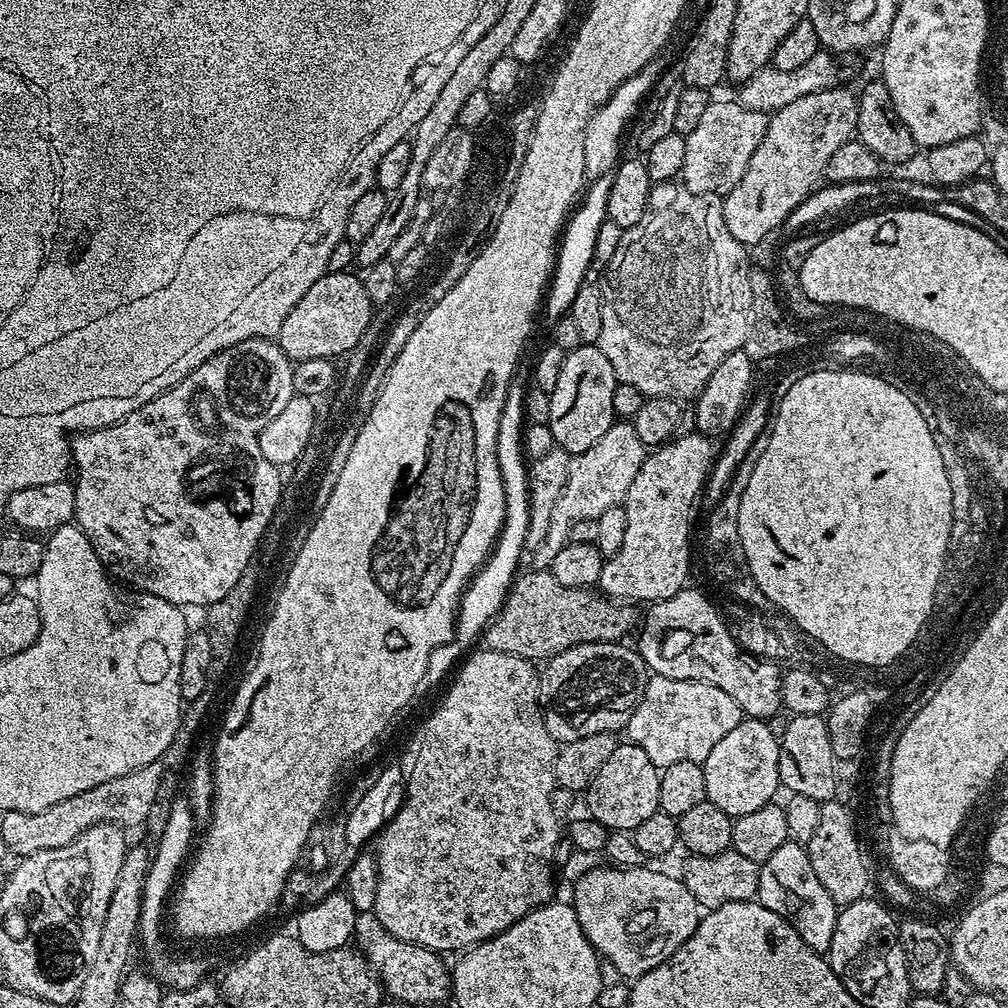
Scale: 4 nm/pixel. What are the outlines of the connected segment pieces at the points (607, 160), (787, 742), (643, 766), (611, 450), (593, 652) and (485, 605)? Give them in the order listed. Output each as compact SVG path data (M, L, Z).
M660 58L651 60L638 74L624 80L607 102L596 109L594 115L591 116L583 138L584 177L587 181L594 181L606 172L615 171L615 167L620 160L618 152L622 144L621 137L644 98L651 92L660 76L665 72L666 68L662 61L663 59Z
M792 716L786 734L780 737L778 774L781 785L796 796L823 802L835 794L837 758L831 749L828 722L824 716Z
M631 742L617 743L614 754L610 754L602 770L594 774L594 782L590 782L586 790L587 815L609 830L617 828L625 833L634 830L646 822L650 814L660 811L660 774L661 769L650 762L646 750Z
M614 422L610 430L606 430L606 434L602 434L594 446L590 446L590 450L575 453L571 457L569 477L566 478L561 497L554 503L545 541L530 556L537 569L544 570L551 565L554 554L558 554L558 550L569 543L568 535L576 522L597 520L610 507L623 505L630 490L630 482L634 482L634 474L638 474L645 455L642 438L638 438L631 422Z
M601 642L598 644L579 644L562 654L552 657L543 665L540 677L540 709L544 711L546 730L556 739L557 745L578 742L590 734L613 734L627 729L638 702L642 702L648 685L650 669L635 647L627 648L624 642Z
M517 370L512 374L512 380L508 383L502 414L498 422L496 453L498 454L498 470L502 474L502 486L504 487L504 526L500 530L500 535L488 559L484 562L484 567L472 577L468 587L464 589L464 595L460 597L454 638L449 640L447 644L435 648L430 654L430 662L426 666L426 674L424 675L425 681L429 685L431 683L442 683L441 685L443 685L445 683L444 675L448 671L451 673L457 667L461 657L465 655L464 648L469 647L468 649L471 649L473 647L471 644L483 637L485 628L491 624L500 607L504 605L504 600L508 597L508 592L512 588L512 581L518 575L516 567L520 564L520 555L526 552L525 540L530 510L528 509L529 465L526 463L523 442L526 427L524 418L526 376L525 373L523 376L522 372Z

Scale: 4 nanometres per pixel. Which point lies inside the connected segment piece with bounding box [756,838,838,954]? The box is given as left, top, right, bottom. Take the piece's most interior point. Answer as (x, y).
(788, 885)

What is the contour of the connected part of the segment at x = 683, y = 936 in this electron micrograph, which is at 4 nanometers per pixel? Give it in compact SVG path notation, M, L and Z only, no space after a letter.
M597 866L592 868L588 873L584 873L579 880L575 881L574 887L570 897L570 903L576 909L578 914L578 922L582 926L582 930L586 934L586 938L592 943L593 950L596 951L597 956L603 958L609 965L612 965L614 970L620 974L625 981L635 982L642 974L646 974L650 970L657 968L662 962L666 962L675 954L679 948L694 934L694 930L698 930L700 925L700 918L702 909L698 901L694 898L694 894L690 894L690 890L686 890L683 879L672 876L667 876L664 872L659 872L656 868L603 868Z

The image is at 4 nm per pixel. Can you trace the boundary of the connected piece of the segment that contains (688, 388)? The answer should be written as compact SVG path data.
M656 182L650 190L650 198L646 202L646 214L642 214L638 226L624 229L622 242L618 242L618 250L614 250L614 258L610 258L608 268L602 277L602 334L599 347L602 354L614 366L614 374L619 383L634 386L647 398L661 396L681 402L691 401L699 396L700 391L706 386L710 374L718 370L718 362L726 358L726 354L734 354L741 351L746 342L746 329L749 327L749 315L751 314L750 290L750 261L748 261L749 249L730 230L726 230L726 218L724 217L723 199L714 194L694 194L680 182Z

